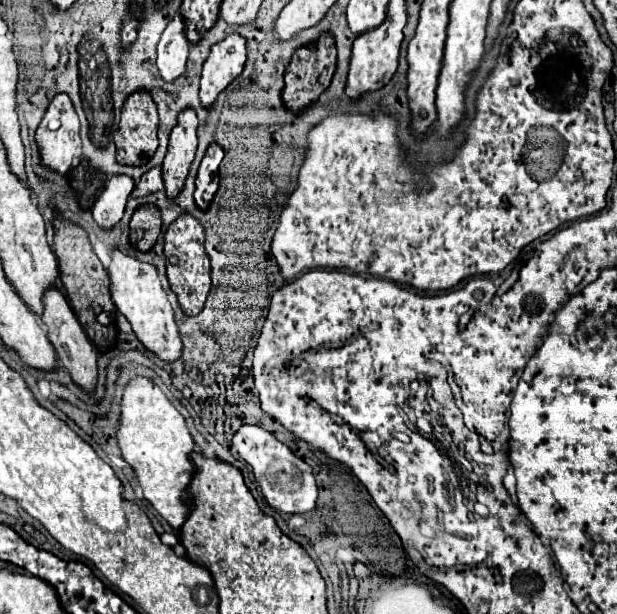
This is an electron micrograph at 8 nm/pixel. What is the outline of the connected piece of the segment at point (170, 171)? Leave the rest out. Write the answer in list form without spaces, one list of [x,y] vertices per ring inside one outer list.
[[[186,107],[178,115],[178,123],[170,131],[168,139],[168,153],[162,163],[162,177],[164,187],[170,197],[176,197],[184,185],[184,179],[188,175],[188,167],[196,153],[196,129],[198,129],[198,117],[192,107]]]

